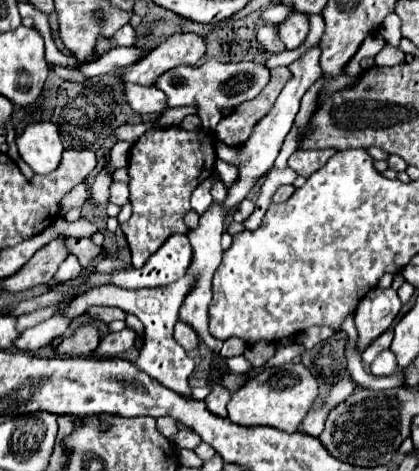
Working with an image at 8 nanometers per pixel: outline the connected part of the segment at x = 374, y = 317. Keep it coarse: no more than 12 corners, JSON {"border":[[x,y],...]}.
{"border":[[374,288],[354,318],[360,350],[392,326],[402,302],[394,288]]}

